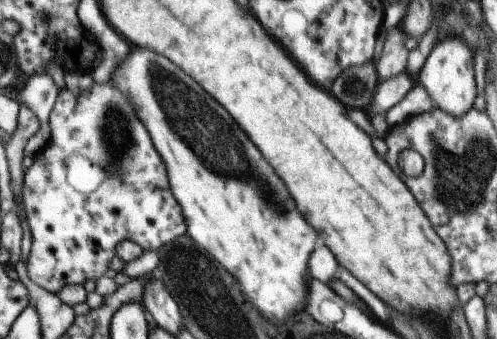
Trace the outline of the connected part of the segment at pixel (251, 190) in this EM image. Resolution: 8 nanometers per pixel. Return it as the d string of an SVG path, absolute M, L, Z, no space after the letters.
M132 48L128 58L114 68L111 78L112 84L128 96L138 118L142 118L142 124L152 136L154 148L166 164L170 190L180 202L187 224L186 236L192 237L222 266L226 266L226 270L240 282L246 298L270 320L282 322L294 312L302 310L304 296L308 292L306 264L316 246L316 232L296 210L296 204L290 198L284 182L260 156L258 148L238 128L230 114L202 90L202 86L152 50Z

